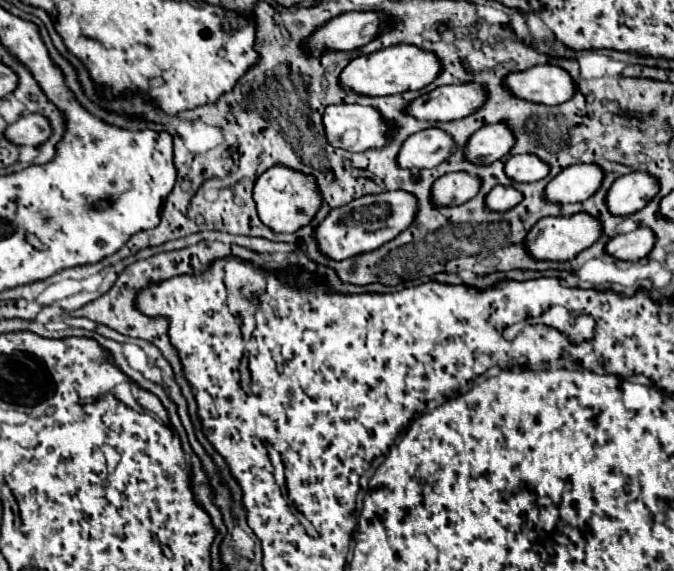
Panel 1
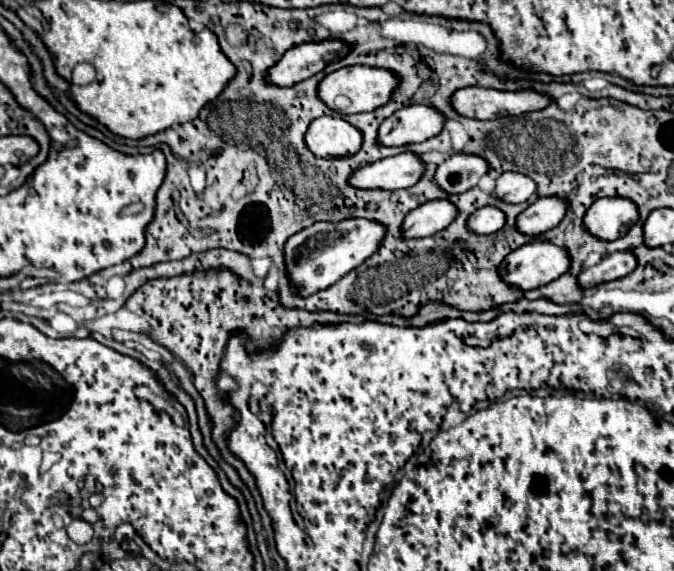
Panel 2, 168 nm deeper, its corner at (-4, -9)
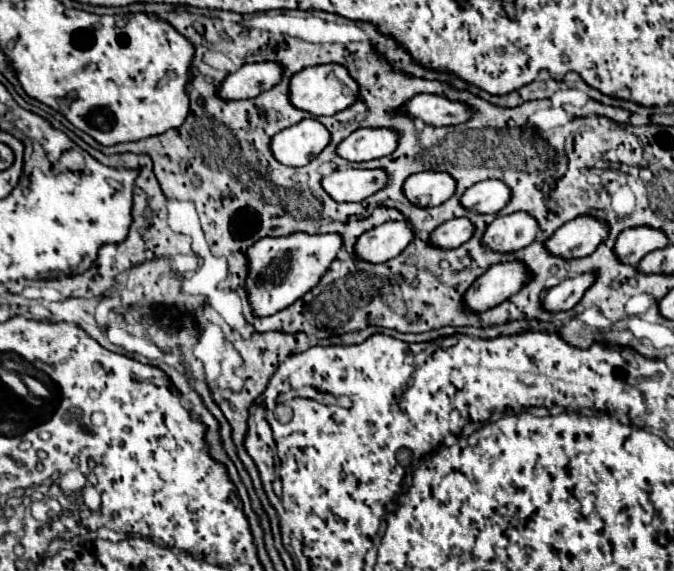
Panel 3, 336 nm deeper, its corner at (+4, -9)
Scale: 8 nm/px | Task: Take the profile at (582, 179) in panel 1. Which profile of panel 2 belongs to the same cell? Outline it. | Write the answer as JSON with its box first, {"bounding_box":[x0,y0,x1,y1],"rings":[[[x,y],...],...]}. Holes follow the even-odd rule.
{"bounding_box":[516,197,566,237],"rings":[[[558,197],[536,199],[528,209],[524,209],[516,219],[516,229],[524,235],[538,237],[552,227],[556,227],[566,213],[566,203]]]}

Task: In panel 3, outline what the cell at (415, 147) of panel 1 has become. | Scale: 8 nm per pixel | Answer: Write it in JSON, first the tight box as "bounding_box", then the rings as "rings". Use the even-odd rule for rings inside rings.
{"bounding_box":[322,169,388,201],"rings":[[[336,169],[322,179],[326,193],[342,201],[362,201],[388,185],[388,173],[384,169]]]}

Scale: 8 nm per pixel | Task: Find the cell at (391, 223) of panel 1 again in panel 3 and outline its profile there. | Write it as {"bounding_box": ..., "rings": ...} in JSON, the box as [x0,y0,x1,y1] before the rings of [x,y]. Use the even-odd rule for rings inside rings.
{"bounding_box":[246,231,342,315],"rings":[[[296,231],[286,237],[266,237],[254,243],[248,251],[250,273],[246,279],[254,315],[274,315],[312,291],[336,261],[340,247],[342,237],[338,233],[312,235],[304,231]]]}

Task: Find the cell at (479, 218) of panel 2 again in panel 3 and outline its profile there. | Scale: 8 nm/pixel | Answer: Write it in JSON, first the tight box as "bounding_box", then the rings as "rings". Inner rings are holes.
{"bounding_box":[430,217,476,249],"rings":[[[458,217],[458,219],[450,219],[450,221],[442,223],[434,231],[434,235],[430,235],[430,241],[442,249],[454,249],[454,247],[460,247],[462,243],[466,243],[474,235],[474,231],[476,231],[476,227],[470,219]]]}

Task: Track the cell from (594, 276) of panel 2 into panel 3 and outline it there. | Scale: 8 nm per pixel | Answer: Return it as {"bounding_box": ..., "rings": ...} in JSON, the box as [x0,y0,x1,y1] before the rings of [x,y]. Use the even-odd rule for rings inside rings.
{"bounding_box":[542,271,598,311],"rings":[[[588,271],[588,273],[576,275],[576,277],[564,279],[556,287],[548,289],[546,299],[542,301],[542,305],[548,311],[566,311],[566,309],[572,309],[582,299],[582,295],[586,293],[586,289],[596,281],[596,277],[598,275],[594,271]]]}

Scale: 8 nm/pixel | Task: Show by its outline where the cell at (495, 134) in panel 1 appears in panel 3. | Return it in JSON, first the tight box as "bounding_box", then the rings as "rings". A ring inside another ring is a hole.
{"bounding_box":[404,171,456,207],"rings":[[[422,171],[406,179],[404,191],[418,207],[436,207],[454,195],[456,179],[444,171]]]}

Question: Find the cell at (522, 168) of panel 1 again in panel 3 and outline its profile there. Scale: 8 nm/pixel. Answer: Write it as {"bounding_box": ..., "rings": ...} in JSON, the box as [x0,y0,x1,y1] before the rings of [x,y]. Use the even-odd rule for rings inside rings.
{"bounding_box":[462,179,512,213],"rings":[[[486,179],[462,195],[462,205],[478,213],[498,213],[512,199],[512,189],[500,179]]]}

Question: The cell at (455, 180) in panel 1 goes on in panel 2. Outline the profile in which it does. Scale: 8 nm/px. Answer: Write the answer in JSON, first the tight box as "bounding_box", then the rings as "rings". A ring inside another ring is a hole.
{"bounding_box":[402,201,456,239],"rings":[[[428,201],[406,215],[402,221],[404,239],[430,237],[448,227],[456,217],[456,207],[450,201]]]}

